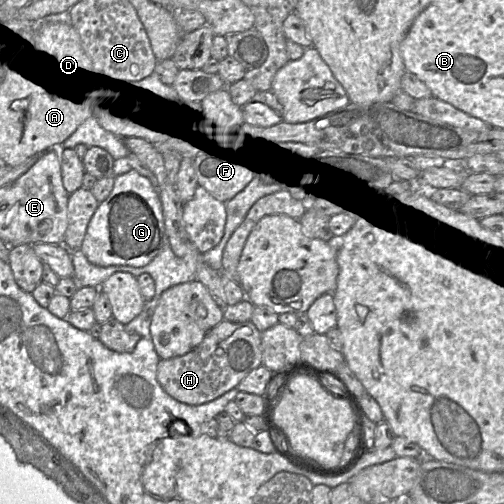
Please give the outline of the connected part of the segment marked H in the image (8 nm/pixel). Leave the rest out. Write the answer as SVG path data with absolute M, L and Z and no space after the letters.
M223 319L188 353L160 359L157 380L171 397L188 405L211 402L238 386L252 370L262 365L261 332L253 322Z

